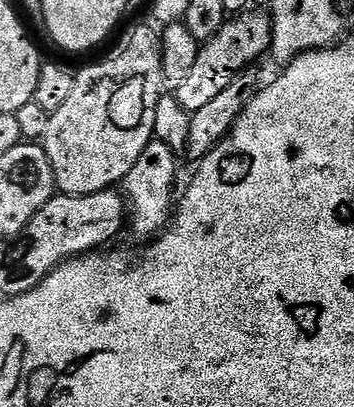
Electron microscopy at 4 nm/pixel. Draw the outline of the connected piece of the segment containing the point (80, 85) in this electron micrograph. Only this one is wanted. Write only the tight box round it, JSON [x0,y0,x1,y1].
[41,26,163,194]

